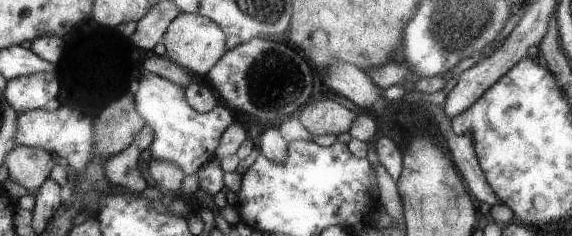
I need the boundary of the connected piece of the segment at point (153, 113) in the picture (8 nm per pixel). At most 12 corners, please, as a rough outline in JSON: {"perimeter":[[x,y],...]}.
{"perimeter":[[145,73],[133,86],[153,129],[153,159],[191,175],[215,159],[233,123],[225,103],[207,113],[186,89]]}

